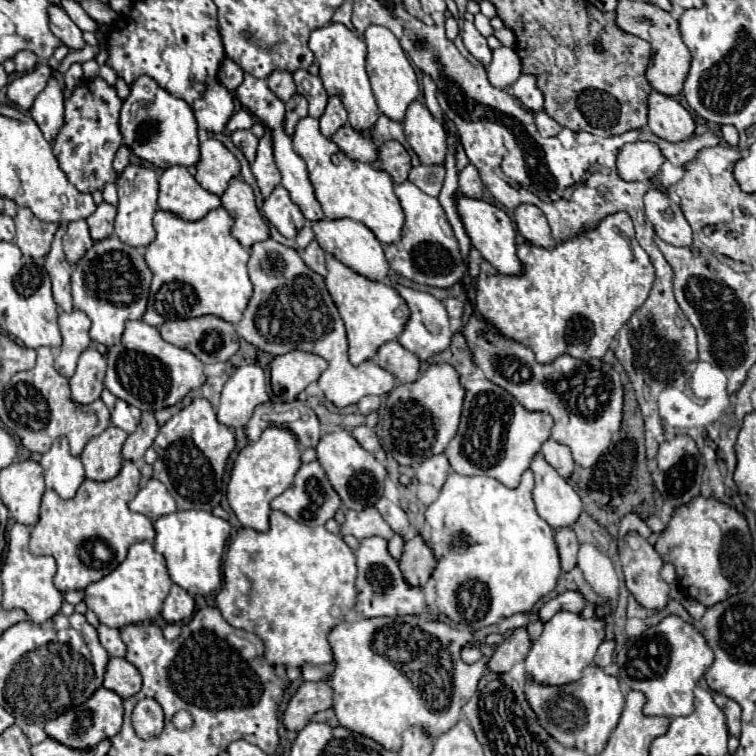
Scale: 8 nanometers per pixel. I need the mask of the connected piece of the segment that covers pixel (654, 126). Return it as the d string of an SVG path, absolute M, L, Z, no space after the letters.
M649 94L649 130L669 142L681 142L695 136L695 118L671 96Z

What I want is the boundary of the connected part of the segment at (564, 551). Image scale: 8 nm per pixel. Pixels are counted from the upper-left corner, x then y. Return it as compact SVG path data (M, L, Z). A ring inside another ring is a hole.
M561 528L555 530L555 542L557 542L557 550L559 550L559 558L561 558L561 568L563 572L569 572L575 564L577 564L577 536L571 528Z

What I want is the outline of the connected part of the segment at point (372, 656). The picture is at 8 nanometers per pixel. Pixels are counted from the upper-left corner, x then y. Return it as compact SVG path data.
M417 616L345 620L327 634L327 640L335 662L327 684L335 690L333 710L339 724L377 740L383 748L393 752L401 748L401 734L409 726L423 726L431 736L439 736L455 726L461 718L461 706L477 692L477 682L489 662L489 656L483 656L475 664L465 664L459 656L461 630L439 620L421 620Z

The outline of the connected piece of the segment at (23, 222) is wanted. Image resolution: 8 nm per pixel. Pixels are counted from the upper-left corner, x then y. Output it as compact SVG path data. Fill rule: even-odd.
M21 206L17 210L17 216L13 220L15 220L15 228L17 228L13 242L21 248L21 252L25 256L41 260L49 252L57 224L41 222L31 210L25 210L25 206Z

